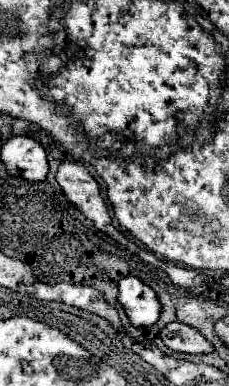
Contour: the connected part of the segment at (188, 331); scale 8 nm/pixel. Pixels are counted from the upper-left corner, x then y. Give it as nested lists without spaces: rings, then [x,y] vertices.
[[[181,322],[167,324],[159,332],[159,338],[173,352],[183,352],[183,354],[209,354],[213,350],[213,344],[211,342],[207,342],[195,328],[189,328],[187,324],[181,324]]]

